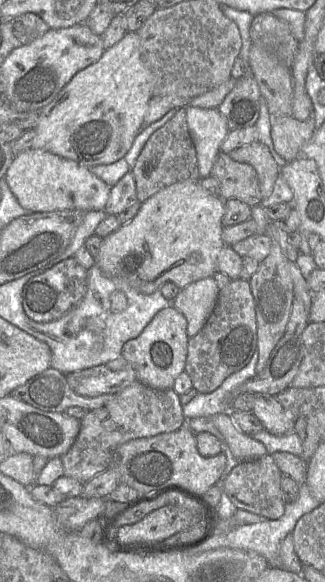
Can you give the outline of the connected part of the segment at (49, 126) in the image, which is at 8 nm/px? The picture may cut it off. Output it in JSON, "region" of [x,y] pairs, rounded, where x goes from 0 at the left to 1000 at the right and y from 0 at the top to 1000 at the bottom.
{"region":[[[391,55],[308,101],[252,119],[120,192],[98,254],[249,284],[342,282],[378,271],[434,223],[468,168],[471,132],[446,113],[418,55]]]}

